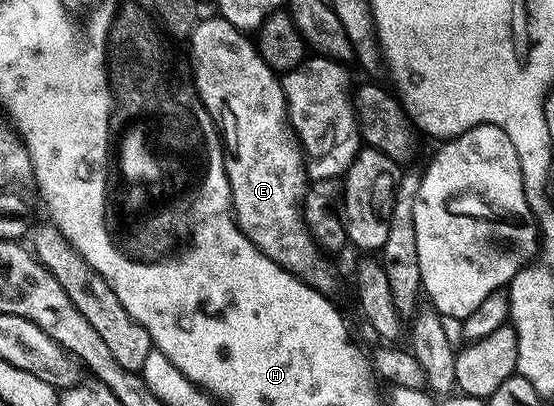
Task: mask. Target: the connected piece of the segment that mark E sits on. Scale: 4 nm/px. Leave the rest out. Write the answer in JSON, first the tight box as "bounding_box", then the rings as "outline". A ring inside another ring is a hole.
{"bounding_box":[190,17,340,293],"outline":[[[219,17],[201,18],[192,29],[190,42],[190,62],[196,81],[196,92],[200,95],[204,108],[218,117],[218,126],[222,132],[226,152],[224,168],[232,189],[232,209],[236,223],[243,228],[255,246],[271,256],[278,266],[285,267],[291,275],[303,279],[317,291],[332,293],[339,285],[340,279],[336,276],[335,265],[320,252],[320,247],[316,244],[317,236],[304,220],[302,208],[310,180],[300,140],[288,117],[288,102],[284,96],[283,82],[278,78],[277,72],[272,71],[266,61],[262,61],[255,42],[245,32],[230,25],[230,21]]]}

